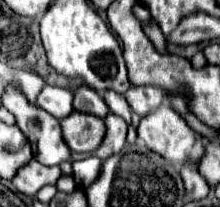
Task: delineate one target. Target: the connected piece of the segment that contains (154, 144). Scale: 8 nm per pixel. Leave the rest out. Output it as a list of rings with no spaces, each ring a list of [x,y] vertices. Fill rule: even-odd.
[[[161,104],[155,112],[147,114],[141,120],[137,134],[149,150],[157,152],[175,166],[199,162],[203,158],[203,136],[191,130],[169,104]]]

